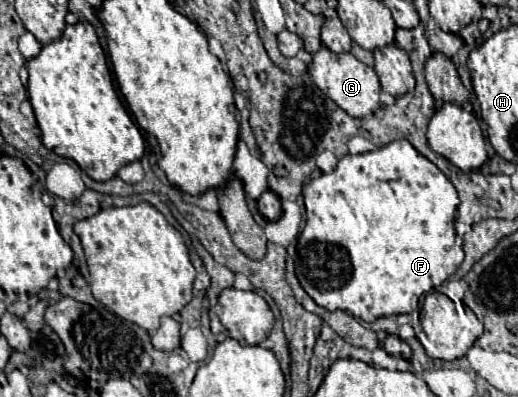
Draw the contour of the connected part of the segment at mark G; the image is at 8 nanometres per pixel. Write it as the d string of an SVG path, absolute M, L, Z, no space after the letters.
M322 47L312 63L310 63L310 75L318 89L326 93L340 109L344 109L350 117L366 117L372 115L380 107L380 81L372 67L360 63L352 53L334 53L328 47Z

